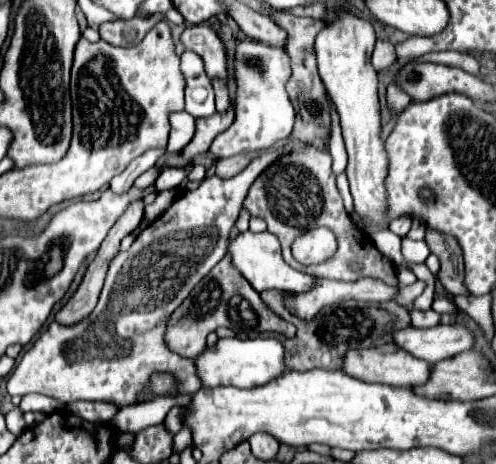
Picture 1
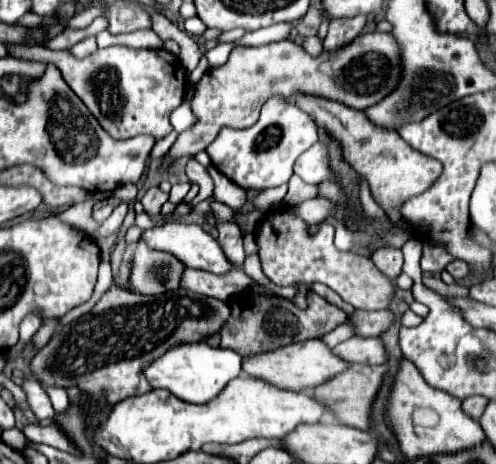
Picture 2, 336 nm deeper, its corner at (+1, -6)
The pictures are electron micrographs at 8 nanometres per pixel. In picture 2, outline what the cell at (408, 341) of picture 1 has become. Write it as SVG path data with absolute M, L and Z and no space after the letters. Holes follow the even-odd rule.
M352 336L346 342L334 346L334 354L350 364L384 364L386 360L382 340L378 338Z

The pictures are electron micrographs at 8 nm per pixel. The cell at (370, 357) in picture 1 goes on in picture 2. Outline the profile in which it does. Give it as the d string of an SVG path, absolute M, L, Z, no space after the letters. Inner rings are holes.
M306 340L306 342L296 342L296 344L282 346L278 350L246 356L242 372L248 374L248 376L254 376L258 380L270 382L270 384L274 384L282 390L300 392L300 390L310 390L310 388L330 380L332 376L346 370L346 366L348 364L342 362L338 356L334 356L332 350L322 340Z

